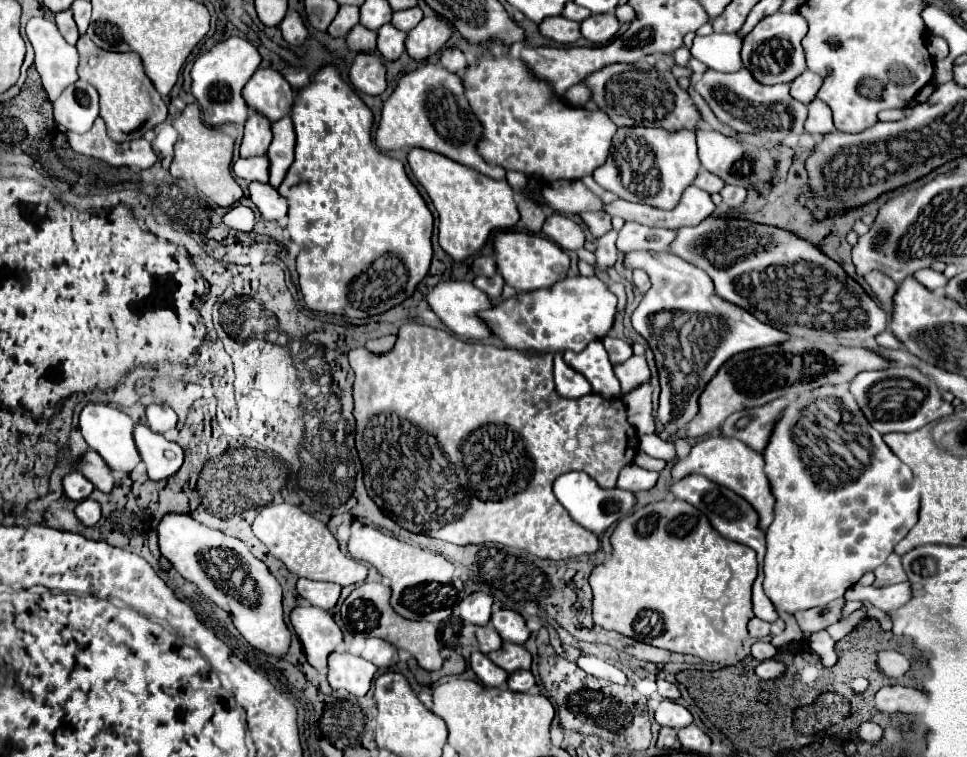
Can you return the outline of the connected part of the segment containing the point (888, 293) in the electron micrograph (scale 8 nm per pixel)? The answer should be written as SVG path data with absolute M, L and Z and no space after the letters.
M879 270L867 272L867 274L865 274L865 282L869 284L873 296L881 302L881 306L883 306L883 308L887 310L887 314L889 314L889 308L893 306L893 304L889 304L889 300L893 300L893 292L897 292L897 284L895 284L887 274L883 274L883 272L879 272Z

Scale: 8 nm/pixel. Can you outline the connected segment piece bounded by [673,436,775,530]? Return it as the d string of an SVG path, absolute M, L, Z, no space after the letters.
M711 436L707 440L697 442L691 448L691 454L675 464L673 474L677 480L681 480L689 474L701 474L701 476L707 476L711 482L737 492L739 496L749 500L753 504L753 508L757 508L757 512L761 516L761 528L767 530L769 524L773 522L775 498L771 494L771 484L769 484L769 478L767 478L763 466L765 466L763 452L755 452L753 448L749 448L745 442L741 442L737 438Z

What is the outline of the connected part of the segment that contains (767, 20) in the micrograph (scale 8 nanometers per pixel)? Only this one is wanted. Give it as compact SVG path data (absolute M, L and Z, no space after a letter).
M775 12L771 16L765 16L743 40L741 50L743 66L749 68L753 76L761 80L761 84L781 84L795 80L807 68L805 50L801 46L805 34L807 34L807 22L799 12L793 14Z

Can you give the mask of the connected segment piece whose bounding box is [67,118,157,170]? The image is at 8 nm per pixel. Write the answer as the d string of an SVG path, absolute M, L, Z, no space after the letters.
M97 118L93 128L85 134L67 132L69 146L85 156L99 158L109 166L135 166L139 170L151 168L157 160L151 142L145 138L137 138L131 142L113 142L105 132L103 118Z

